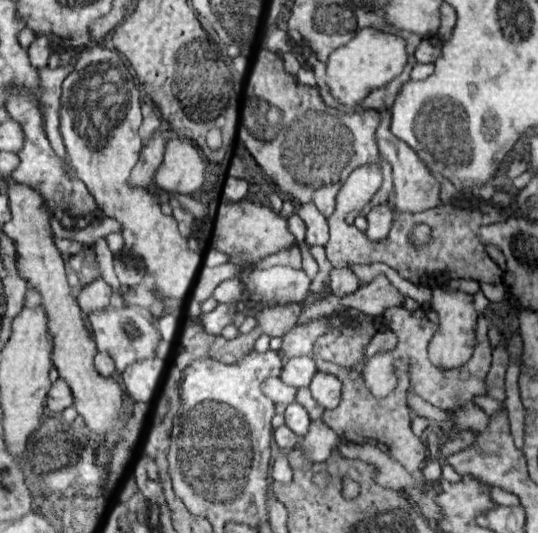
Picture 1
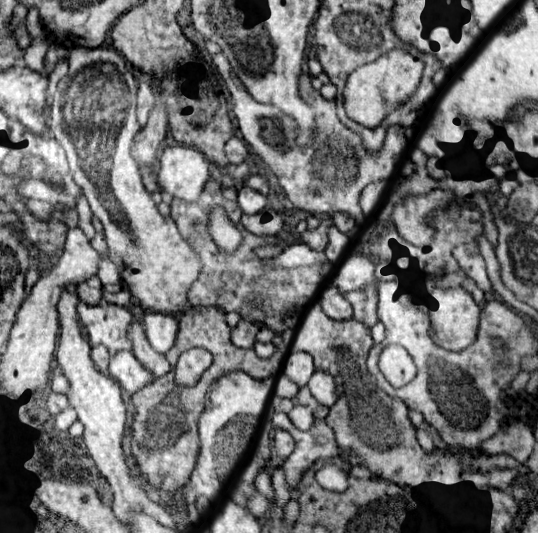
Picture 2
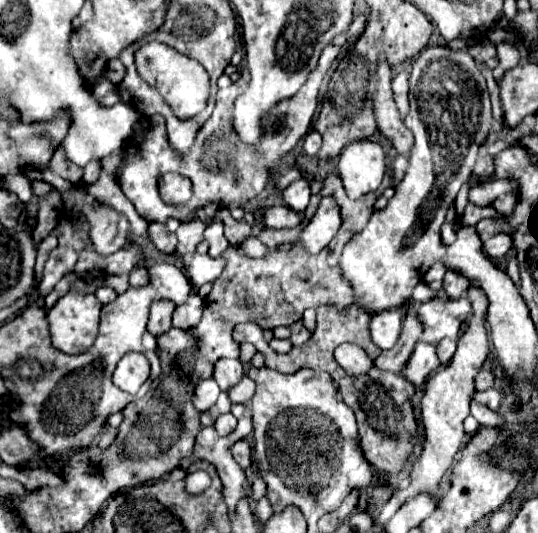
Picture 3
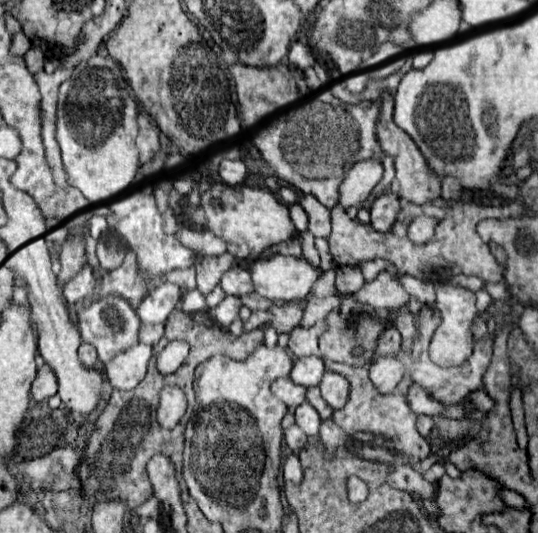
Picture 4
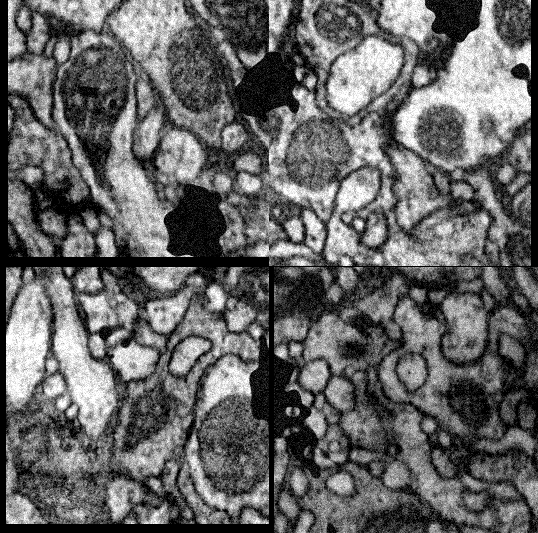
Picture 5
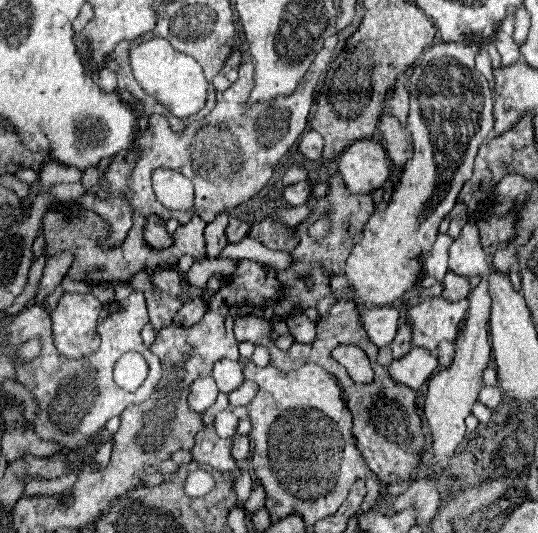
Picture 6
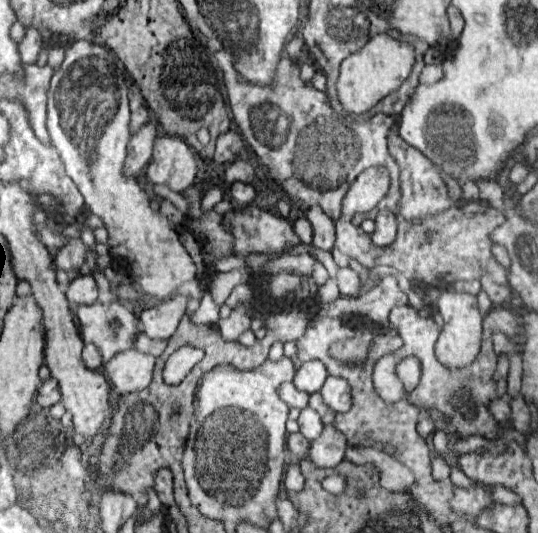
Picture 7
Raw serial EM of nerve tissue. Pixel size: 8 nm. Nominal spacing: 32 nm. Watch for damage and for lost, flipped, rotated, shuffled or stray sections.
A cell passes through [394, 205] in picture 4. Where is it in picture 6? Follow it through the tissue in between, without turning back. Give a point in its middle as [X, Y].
[154, 233]

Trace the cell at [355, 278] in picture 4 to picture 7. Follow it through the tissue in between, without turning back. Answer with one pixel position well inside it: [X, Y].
[349, 283]

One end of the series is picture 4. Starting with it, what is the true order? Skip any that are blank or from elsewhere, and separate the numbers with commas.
4, 1, 7, 5, 6, 2, 3

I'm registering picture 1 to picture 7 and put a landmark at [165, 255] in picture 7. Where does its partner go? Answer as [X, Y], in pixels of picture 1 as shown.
[178, 260]

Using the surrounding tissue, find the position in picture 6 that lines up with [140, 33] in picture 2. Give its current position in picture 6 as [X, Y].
[404, 29]

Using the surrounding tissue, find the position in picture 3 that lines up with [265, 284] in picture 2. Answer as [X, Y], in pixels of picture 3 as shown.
[281, 279]

